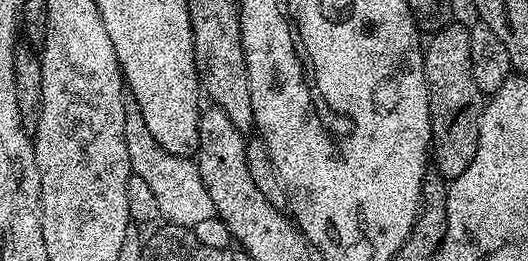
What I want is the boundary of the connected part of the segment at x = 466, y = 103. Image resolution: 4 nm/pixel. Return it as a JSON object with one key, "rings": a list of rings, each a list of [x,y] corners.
{"rings":[[[452,20],[428,39],[423,47],[424,79],[438,112],[437,145],[432,154],[440,158],[441,165],[436,167],[438,174],[451,180],[470,168],[470,160],[474,160],[474,152],[478,152],[480,114],[486,105],[486,95],[478,88],[470,68],[470,29],[467,25]]]}

